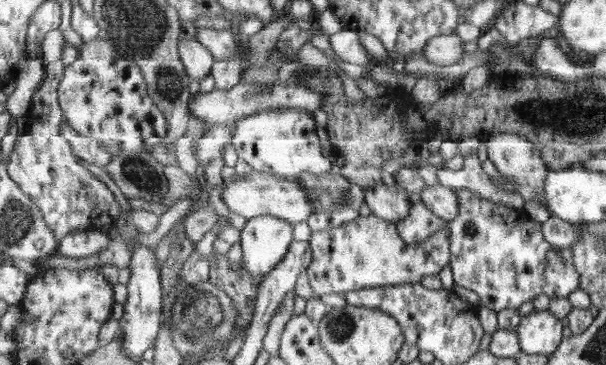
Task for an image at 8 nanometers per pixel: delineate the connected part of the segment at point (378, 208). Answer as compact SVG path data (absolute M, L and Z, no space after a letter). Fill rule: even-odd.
M382 183L365 191L365 202L371 215L395 223L410 216L412 204L406 190L390 190L390 186Z

